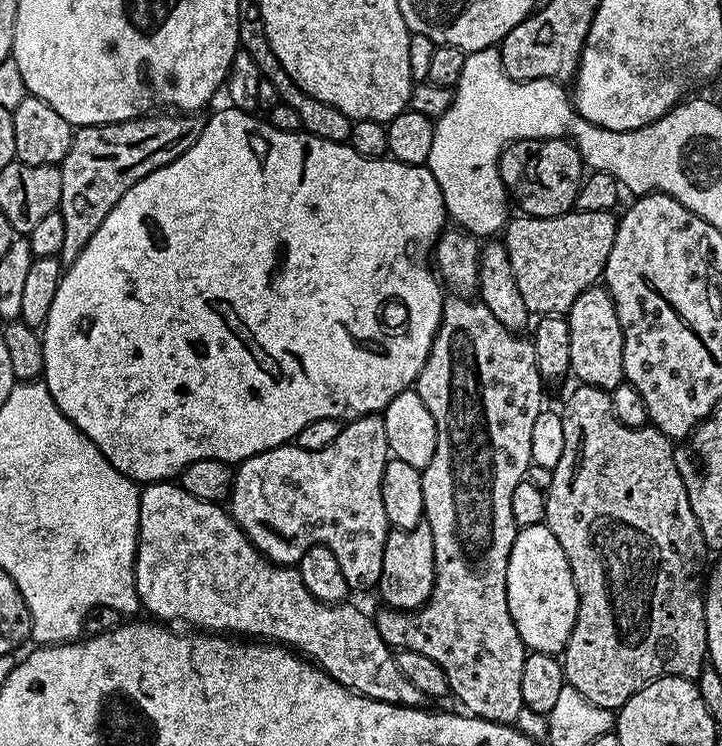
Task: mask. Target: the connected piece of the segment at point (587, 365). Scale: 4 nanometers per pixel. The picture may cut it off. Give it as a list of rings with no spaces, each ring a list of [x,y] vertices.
[[[593,286],[585,290],[582,294],[578,294],[578,298],[574,302],[574,306],[566,313],[566,319],[568,321],[568,325],[570,326],[570,372],[574,377],[577,376],[577,381],[580,384],[589,384],[590,386],[594,386],[595,388],[603,388],[605,390],[613,390],[618,387],[619,384],[625,383],[624,379],[624,367],[622,366],[622,342],[624,339],[622,338],[622,326],[618,322],[618,314],[616,313],[616,307],[614,306],[614,302],[612,301],[612,296],[608,292],[607,288],[603,286]]]

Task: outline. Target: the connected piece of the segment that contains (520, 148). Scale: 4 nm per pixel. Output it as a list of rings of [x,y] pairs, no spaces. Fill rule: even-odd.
[[[567,139],[518,140],[500,155],[500,177],[509,197],[526,216],[561,216],[576,208],[576,195],[586,176],[575,146]]]

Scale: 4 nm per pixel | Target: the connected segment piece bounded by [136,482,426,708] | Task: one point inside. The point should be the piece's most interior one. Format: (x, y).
(193, 562)

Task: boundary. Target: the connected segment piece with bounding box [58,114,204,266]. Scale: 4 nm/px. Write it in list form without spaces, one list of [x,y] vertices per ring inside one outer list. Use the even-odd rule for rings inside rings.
[[[149,114],[121,124],[77,127],[72,134],[70,150],[58,165],[62,174],[62,198],[58,211],[66,222],[58,253],[61,265],[70,265],[74,258],[78,258],[82,246],[90,242],[90,234],[102,226],[106,214],[114,210],[118,198],[122,198],[134,182],[190,150],[203,128],[204,120],[196,114]]]

